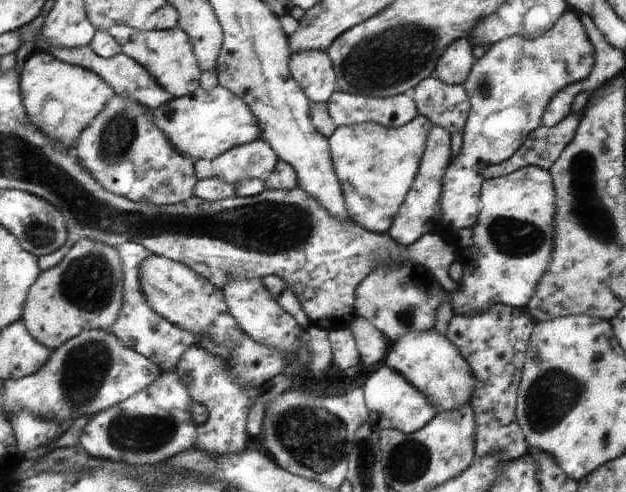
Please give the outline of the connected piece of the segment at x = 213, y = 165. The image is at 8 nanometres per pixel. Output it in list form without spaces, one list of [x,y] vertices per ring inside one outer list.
[[[257,138],[252,143],[230,148],[213,160],[197,159],[195,169],[199,179],[221,178],[227,184],[237,184],[247,179],[267,180],[279,161],[272,146]]]

